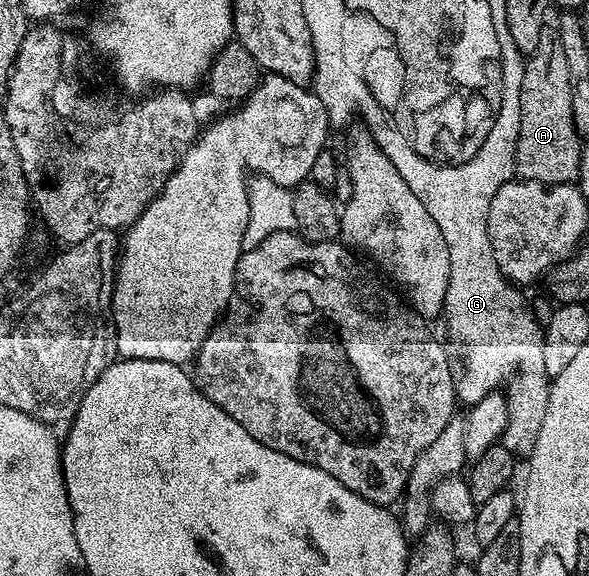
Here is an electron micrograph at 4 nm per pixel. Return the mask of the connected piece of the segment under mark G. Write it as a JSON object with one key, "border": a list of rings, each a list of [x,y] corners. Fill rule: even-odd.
{"border":[[[498,138],[491,148],[491,155],[479,153],[473,163],[461,167],[461,171],[437,171],[437,167],[421,163],[421,155],[415,153],[411,145],[403,147],[401,153],[405,155],[403,161],[413,167],[419,161],[421,193],[415,193],[415,197],[423,201],[423,209],[427,209],[435,225],[439,225],[439,233],[443,233],[451,257],[443,320],[461,358],[461,371],[459,367],[459,374],[453,381],[456,398],[466,405],[478,403],[510,378],[507,390],[509,416],[499,443],[515,457],[528,457],[535,449],[549,400],[551,379],[543,365],[545,333],[542,324],[537,324],[528,301],[499,269],[487,233],[487,209],[491,209],[491,197],[495,197],[505,183],[515,179],[514,140]]]}

